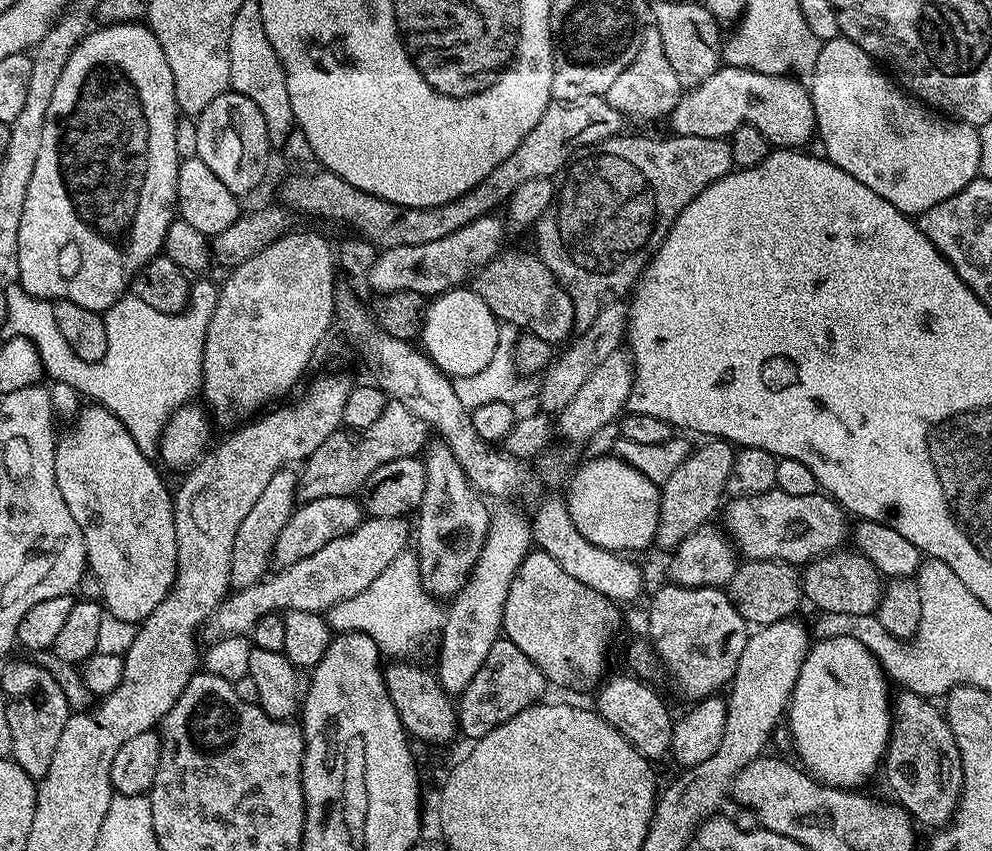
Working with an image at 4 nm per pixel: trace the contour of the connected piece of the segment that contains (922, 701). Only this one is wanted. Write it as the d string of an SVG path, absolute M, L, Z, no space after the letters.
M907 690L895 693L892 710L892 733L888 735L888 750L882 761L882 773L888 779L895 803L903 808L917 825L925 824L928 830L939 830L951 820L960 800L962 766L958 742L946 723L945 717L935 708L931 699Z

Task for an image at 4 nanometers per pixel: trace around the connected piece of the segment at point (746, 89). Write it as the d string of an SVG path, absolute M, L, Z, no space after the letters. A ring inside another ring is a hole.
M722 66L710 78L687 89L674 106L671 131L694 138L730 138L738 126L749 124L768 139L773 149L803 149L817 135L812 93L791 75L758 74L749 68Z

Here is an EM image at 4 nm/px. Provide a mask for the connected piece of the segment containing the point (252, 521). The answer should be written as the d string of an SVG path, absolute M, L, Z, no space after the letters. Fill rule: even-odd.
M291 467L278 470L278 474L270 478L266 490L262 490L258 502L254 502L250 514L242 518L242 526L238 526L238 534L234 534L234 550L230 554L230 582L233 589L254 586L269 571L268 564L273 563L274 546L278 542L278 536L282 534L282 526L286 526L298 504L298 476L296 480L292 472L295 471Z

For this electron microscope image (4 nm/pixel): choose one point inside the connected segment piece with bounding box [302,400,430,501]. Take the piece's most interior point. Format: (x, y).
(341, 466)

